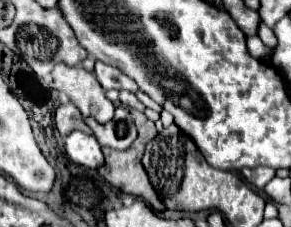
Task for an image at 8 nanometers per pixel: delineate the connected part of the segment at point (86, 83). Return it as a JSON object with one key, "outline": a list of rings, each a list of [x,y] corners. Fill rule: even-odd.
{"outline":[[[55,65],[49,85],[51,89],[67,93],[71,103],[81,111],[83,117],[93,117],[99,123],[111,121],[115,111],[113,103],[105,97],[105,91],[95,79],[95,75],[85,71],[81,65]]]}

